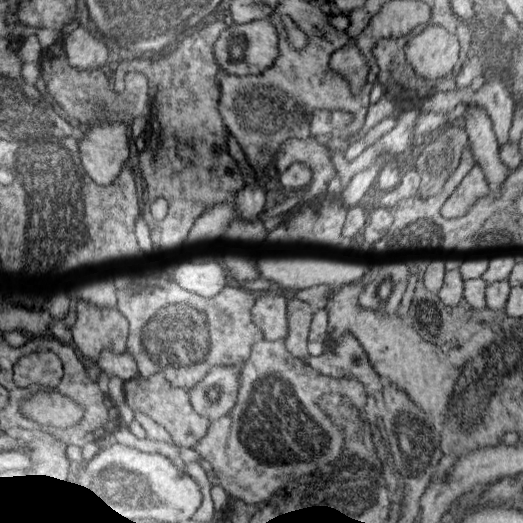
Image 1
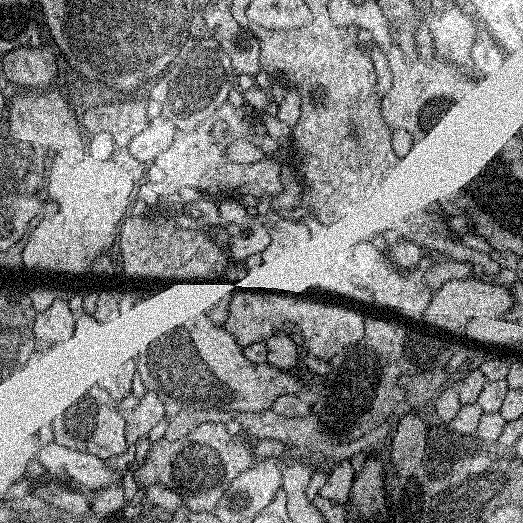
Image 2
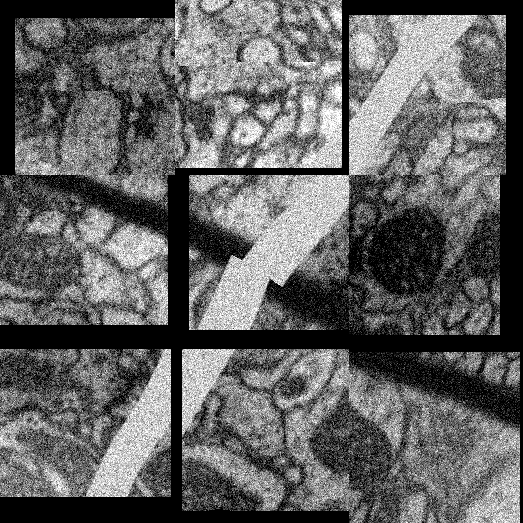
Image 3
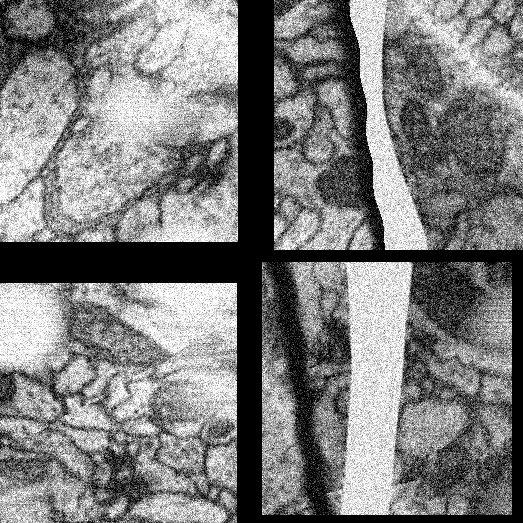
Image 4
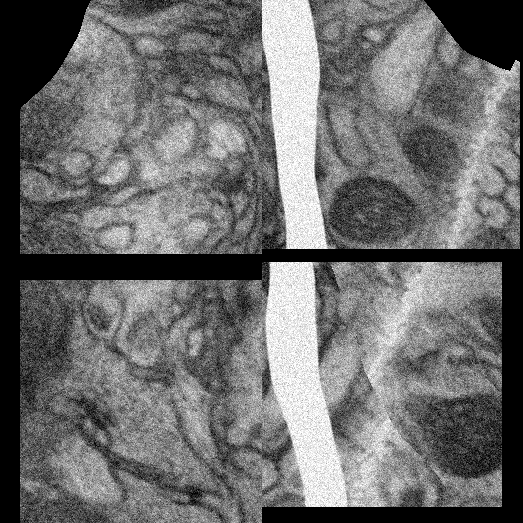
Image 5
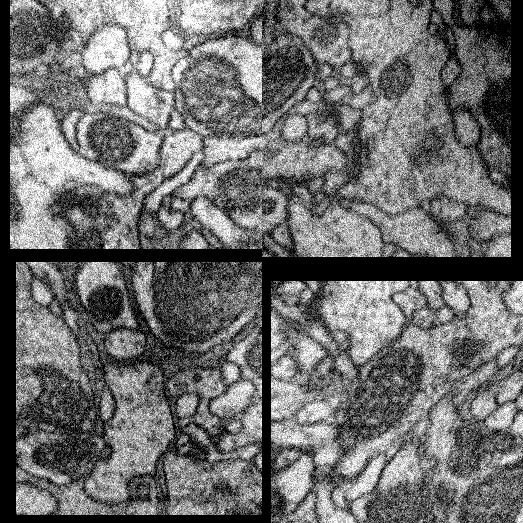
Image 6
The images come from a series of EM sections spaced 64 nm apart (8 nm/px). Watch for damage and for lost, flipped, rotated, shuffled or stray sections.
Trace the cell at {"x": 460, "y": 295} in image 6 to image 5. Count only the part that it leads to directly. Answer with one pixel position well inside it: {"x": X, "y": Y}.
{"x": 269, "y": 229}

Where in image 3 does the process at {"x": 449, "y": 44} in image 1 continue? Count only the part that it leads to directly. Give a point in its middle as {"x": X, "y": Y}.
{"x": 363, "y": 47}

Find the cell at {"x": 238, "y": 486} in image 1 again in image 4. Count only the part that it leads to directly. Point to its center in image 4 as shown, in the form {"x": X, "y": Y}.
{"x": 347, "y": 190}

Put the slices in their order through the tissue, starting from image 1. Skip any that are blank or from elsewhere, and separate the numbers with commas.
1, 5, 3, 4, 2, 6

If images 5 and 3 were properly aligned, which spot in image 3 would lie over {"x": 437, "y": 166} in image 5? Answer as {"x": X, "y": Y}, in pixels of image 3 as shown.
{"x": 481, "y": 257}

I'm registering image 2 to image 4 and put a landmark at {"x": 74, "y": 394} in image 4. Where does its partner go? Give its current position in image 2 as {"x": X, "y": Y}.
{"x": 144, "y": 431}

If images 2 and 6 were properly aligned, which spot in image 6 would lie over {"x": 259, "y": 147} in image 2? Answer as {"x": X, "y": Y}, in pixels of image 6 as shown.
{"x": 331, "y": 135}

